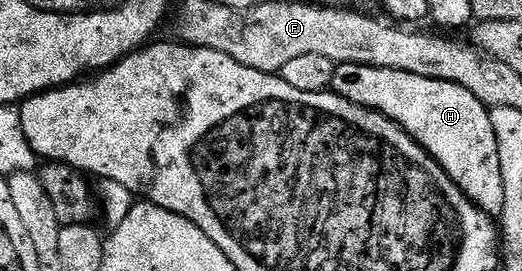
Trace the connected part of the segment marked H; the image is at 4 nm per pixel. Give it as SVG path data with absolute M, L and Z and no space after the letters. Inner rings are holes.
M340 63L336 66L331 82L334 94L350 103L367 107L393 121L408 137L422 147L445 169L445 173L465 193L465 197L477 209L492 217L502 216L505 209L505 181L501 181L501 153L497 149L497 133L493 133L491 112L469 89L453 85L449 81L437 81L429 77L417 77L417 73L405 73L397 69L385 69L373 65Z

